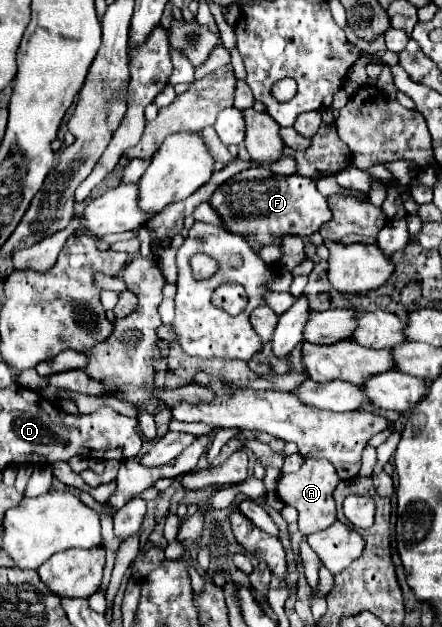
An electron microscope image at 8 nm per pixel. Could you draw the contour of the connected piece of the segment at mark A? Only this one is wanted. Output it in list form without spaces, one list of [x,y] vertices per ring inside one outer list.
[[[304,460],[302,468],[298,472],[282,474],[278,478],[276,494],[284,504],[294,506],[298,510],[298,528],[304,536],[324,530],[336,522],[336,504],[334,504],[332,492],[338,486],[338,482],[340,482],[340,478],[334,470],[334,466],[324,460]]]

